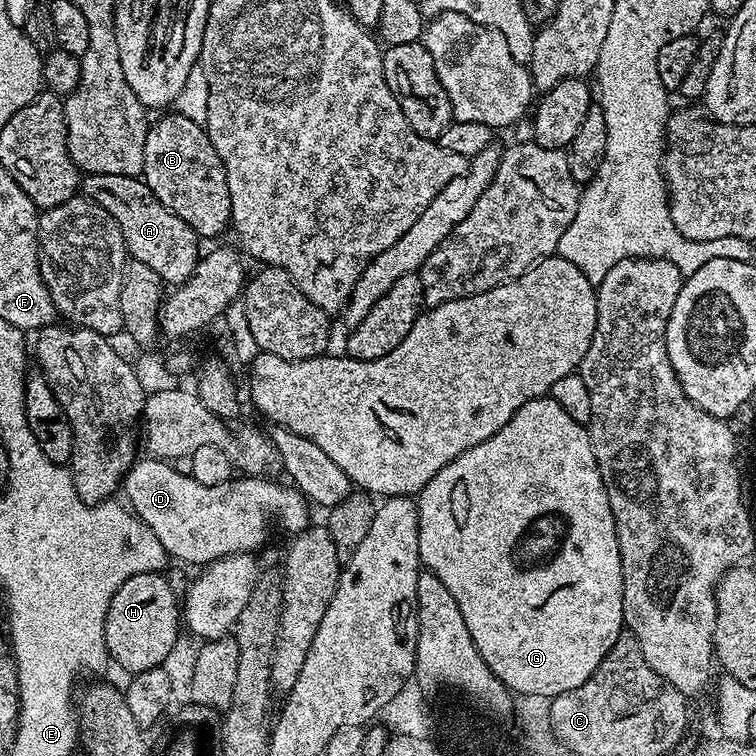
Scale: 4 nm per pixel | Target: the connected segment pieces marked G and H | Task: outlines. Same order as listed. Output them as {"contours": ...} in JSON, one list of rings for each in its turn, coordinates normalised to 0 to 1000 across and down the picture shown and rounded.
{"contours":[[[[729,522],[706,526],[701,532],[696,532],[696,537],[687,540],[680,548],[680,553],[675,553],[675,558],[669,558],[669,563],[664,563],[664,569],[659,569],[659,574],[643,579],[643,585],[632,585],[632,590],[606,601],[606,606],[601,606],[601,611],[585,616],[585,622],[579,622],[579,627],[574,627],[574,632],[569,632],[569,638],[553,653],[553,671],[556,673],[556,694],[553,696],[556,745],[589,772],[590,780],[595,780],[595,786],[601,786],[601,796],[606,796],[606,807],[611,807],[611,817],[616,817],[616,833],[622,833],[622,844],[627,844],[627,854],[632,860],[632,865],[638,865],[643,881],[657,894],[673,917],[706,918],[710,923],[720,923],[720,921],[729,923],[749,913],[759,913],[765,907],[770,907],[770,902],[775,902],[775,897],[780,897],[780,892],[786,892],[786,886],[791,886],[791,881],[799,874],[802,865],[807,865],[807,854],[812,854],[812,849],[817,849],[817,844],[828,831],[825,824],[825,755],[823,754],[812,680],[807,675],[807,659],[802,653],[796,627],[791,623],[791,611],[786,606],[783,594],[783,581],[778,578],[774,562],[759,558],[759,553],[754,553],[754,548],[749,548],[749,542],[743,542],[743,537],[738,537],[738,532],[733,532]]],[[[209,757],[177,759],[146,791],[146,807],[140,807],[143,866],[149,880],[165,884],[169,892],[213,882],[241,837],[241,804],[220,763]]]]}

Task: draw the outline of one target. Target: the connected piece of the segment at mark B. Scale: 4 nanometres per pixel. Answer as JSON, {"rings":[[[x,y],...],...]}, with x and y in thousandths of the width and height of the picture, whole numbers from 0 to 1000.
{"rings":[[[231,151],[214,155],[208,164],[205,160],[193,177],[188,235],[196,242],[198,251],[204,251],[204,262],[209,262],[209,267],[214,267],[220,278],[235,283],[235,288],[241,288],[246,299],[257,303],[261,312],[274,315],[286,312],[290,307],[303,306],[307,294],[304,246],[299,241],[294,209],[288,209],[288,198],[283,198],[270,165],[251,161],[251,156],[241,156]]]}

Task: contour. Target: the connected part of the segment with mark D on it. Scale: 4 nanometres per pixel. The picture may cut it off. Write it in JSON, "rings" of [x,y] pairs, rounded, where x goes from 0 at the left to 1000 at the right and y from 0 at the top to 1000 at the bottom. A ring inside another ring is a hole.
{"rings":[[[205,606],[181,607],[175,620],[164,628],[161,656],[172,668],[173,676],[184,685],[185,692],[201,700],[204,712],[214,717],[217,729],[229,742],[239,741],[243,746],[265,746],[274,749],[295,735],[313,735],[316,730],[337,731],[354,714],[354,702],[360,693],[370,688],[381,706],[401,704],[409,697],[407,676],[410,668],[393,646],[364,640],[360,632],[319,628],[317,635],[304,632],[299,638],[288,638],[283,643],[267,643],[247,623],[237,624],[231,612]]]}

